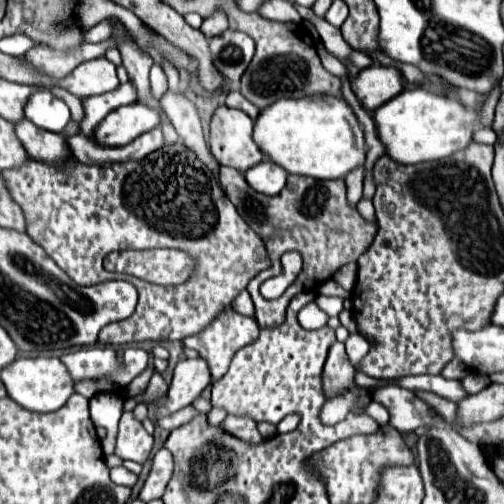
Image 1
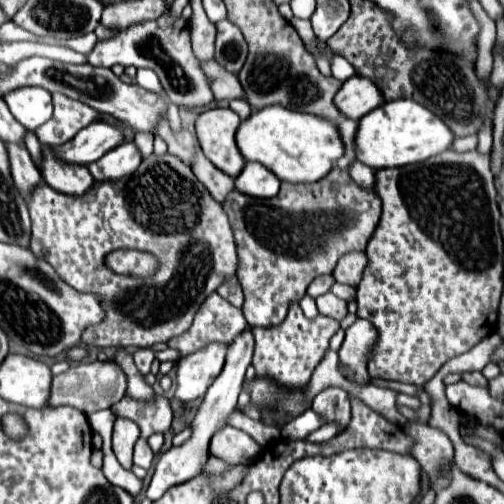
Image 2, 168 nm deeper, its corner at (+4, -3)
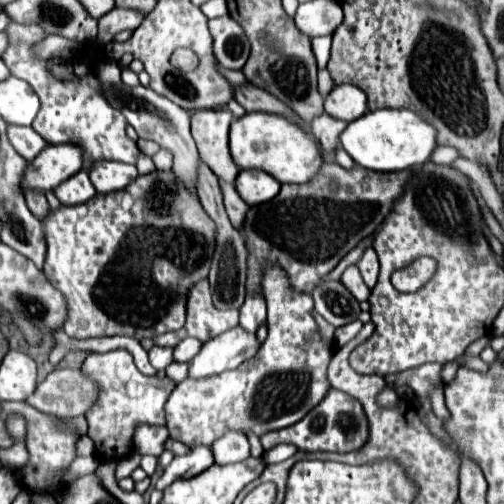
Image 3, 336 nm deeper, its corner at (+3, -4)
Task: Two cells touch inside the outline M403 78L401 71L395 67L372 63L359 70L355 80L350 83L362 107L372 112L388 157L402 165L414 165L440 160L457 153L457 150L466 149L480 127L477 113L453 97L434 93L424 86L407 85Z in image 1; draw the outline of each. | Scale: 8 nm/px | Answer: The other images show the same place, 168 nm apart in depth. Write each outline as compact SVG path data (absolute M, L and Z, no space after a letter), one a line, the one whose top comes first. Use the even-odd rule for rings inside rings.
M372 63L361 69L350 83L357 99L368 112L374 112L389 100L393 100L406 88L406 80L399 69Z
M407 85L399 95L381 105L372 115L386 154L402 165L440 160L457 153L457 150L466 149L480 127L480 118L473 109L424 86Z

